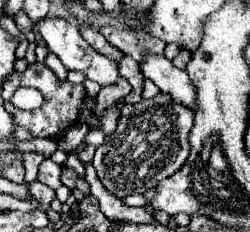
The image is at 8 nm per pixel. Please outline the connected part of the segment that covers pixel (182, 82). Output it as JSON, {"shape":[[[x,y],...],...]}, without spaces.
{"shape":[[[144,54],[144,60],[140,62],[140,72],[144,78],[152,80],[160,92],[170,92],[170,96],[190,110],[196,110],[196,92],[194,84],[190,82],[188,74],[180,68],[176,68],[170,60],[158,54]]]}

